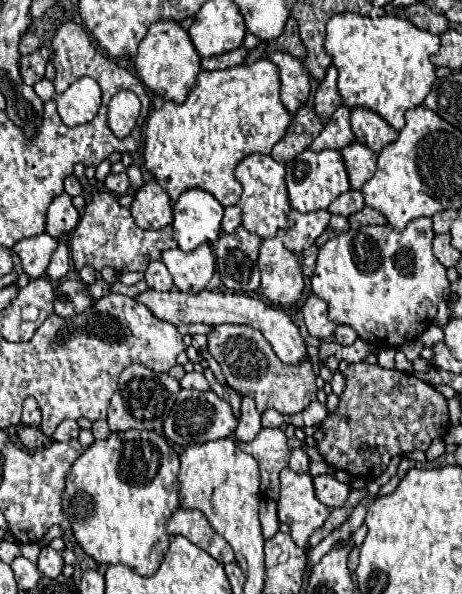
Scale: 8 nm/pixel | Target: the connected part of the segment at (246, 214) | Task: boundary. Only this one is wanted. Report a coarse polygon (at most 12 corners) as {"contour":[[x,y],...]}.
{"contour":[[237,164],[243,228],[265,240],[291,226],[285,164]]}

